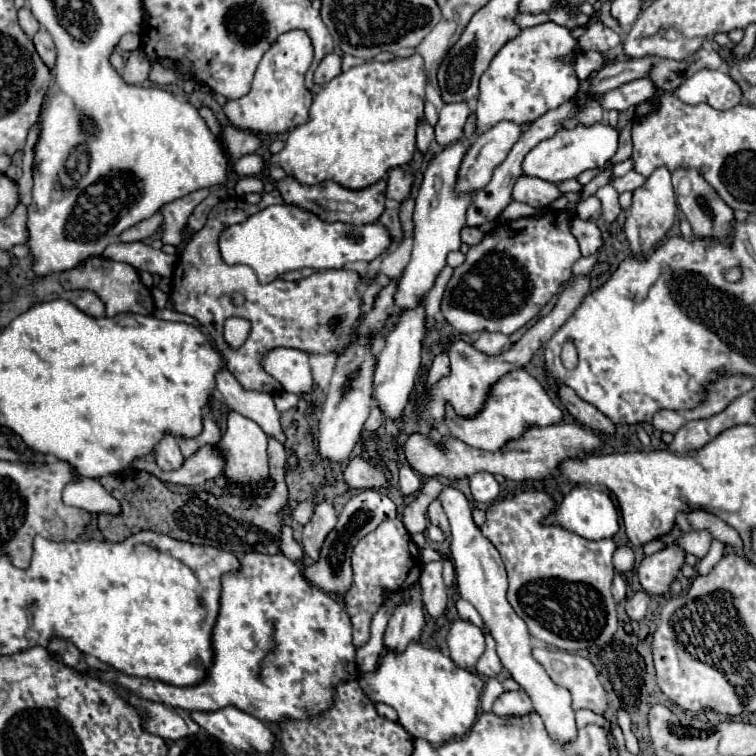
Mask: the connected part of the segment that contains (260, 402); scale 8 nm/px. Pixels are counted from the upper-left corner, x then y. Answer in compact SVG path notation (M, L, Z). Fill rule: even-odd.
M227 369L217 373L217 391L225 397L231 411L255 421L267 435L279 439L281 443L285 441L279 425L279 411L275 409L271 395L243 389L243 385Z

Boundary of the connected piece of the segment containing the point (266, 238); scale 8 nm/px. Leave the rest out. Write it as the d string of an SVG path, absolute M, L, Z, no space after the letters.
M271 205L271 207L255 213L247 221L227 227L219 237L219 249L221 249L221 257L227 265L237 265L237 263L249 265L251 269L255 269L259 283L271 283L271 281L279 279L283 273L303 269L303 267L321 271L321 269L341 269L345 263L351 263L351 261L373 261L375 257L379 257L383 251L389 249L391 241L393 239L391 239L387 227L383 227L379 221L371 223L371 225L359 225L359 227L345 225L345 223L323 223L317 215L313 215L309 211L301 211L295 205Z

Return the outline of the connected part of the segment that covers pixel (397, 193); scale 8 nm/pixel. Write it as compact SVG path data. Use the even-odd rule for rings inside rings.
M395 167L389 171L387 177L387 199L395 199L395 201L405 201L411 193L411 185L413 185L413 175L409 171L403 171L401 167Z

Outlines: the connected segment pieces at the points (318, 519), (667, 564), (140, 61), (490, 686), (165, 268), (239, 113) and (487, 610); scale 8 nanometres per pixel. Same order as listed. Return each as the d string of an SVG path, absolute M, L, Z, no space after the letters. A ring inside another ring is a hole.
M319 501L317 507L315 507L315 515L303 527L303 551L313 561L319 559L319 551L321 551L323 539L335 527L335 523L337 523L335 507L331 503L327 503L327 501Z
M675 525L669 535L661 537L661 541L667 547L641 561L641 565L637 569L637 577L639 577L643 591L647 591L649 595L665 595L669 591L673 579L677 577L679 569L683 567L685 553L673 543L679 535L681 535L681 531Z
M135 49L131 51L127 65L125 65L125 73L123 79L131 85L141 85L149 79L149 71L151 71L151 59L145 55L143 49Z
M489 679L487 685L485 685L485 691L483 691L483 695L481 695L481 709L483 709L485 713L489 713L491 707L493 707L493 701L495 701L501 693L503 693L501 683L499 683L497 679Z
M117 241L117 243L111 243L103 251L101 257L121 261L121 263L129 263L137 271L149 271L149 273L161 275L161 277L169 277L173 273L175 263L177 263L175 255L167 255L163 251L157 251L149 245L145 245L143 241L135 241L135 243Z
M297 29L283 33L261 59L251 91L237 101L227 101L227 105L223 107L229 123L253 133L285 133L297 125L303 125L309 119L311 107L311 93L303 85L311 59L313 45L305 31Z
M445 487L439 499L451 523L451 557L455 563L457 587L461 597L467 599L483 617L485 627L489 629L491 637L497 643L497 655L503 667L531 697L533 707L543 719L549 735L561 743L573 741L577 737L577 725L575 725L575 711L571 709L571 695L567 689L555 685L545 673L545 669L531 657L531 635L527 631L527 625L507 601L507 573L499 557L499 551L481 535L479 527L473 523L469 503L461 491L453 487Z

